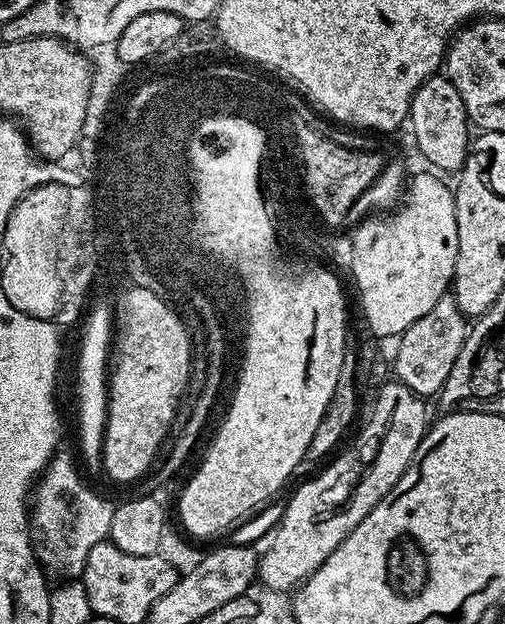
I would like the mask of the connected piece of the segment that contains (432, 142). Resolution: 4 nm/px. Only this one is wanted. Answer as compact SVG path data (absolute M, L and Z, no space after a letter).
M431 76L427 82L420 84L410 101L408 126L414 129L414 142L430 166L444 172L458 172L465 166L472 145L472 123L466 115L464 100L460 100L460 92L456 92L449 78Z

